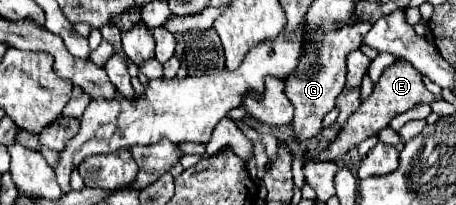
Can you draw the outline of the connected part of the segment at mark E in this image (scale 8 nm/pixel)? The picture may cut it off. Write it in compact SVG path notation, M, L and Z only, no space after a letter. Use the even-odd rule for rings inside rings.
M397 59L393 65L389 65L379 81L375 83L373 87L373 93L359 105L359 109L347 119L347 123L343 125L341 133L337 135L335 143L331 143L329 149L325 149L323 155L319 155L319 159L323 161L333 161L337 157L341 157L347 149L359 145L363 139L369 139L373 135L377 135L381 129L385 129L389 125L389 121L405 111L409 111L411 107L415 107L417 103L431 103L435 97L433 93L425 87L423 83L423 75L409 63L409 61L403 61L403 59Z

